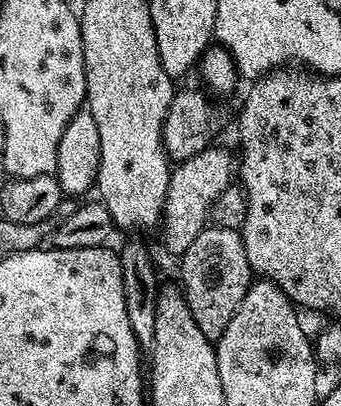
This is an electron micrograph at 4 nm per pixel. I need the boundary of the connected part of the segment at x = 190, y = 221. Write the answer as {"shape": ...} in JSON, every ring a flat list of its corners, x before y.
{"shape":[[210,146,205,148,195,158,187,158,180,161,170,171,169,185,167,186,167,198,165,208,161,211,161,244,173,255,179,258,199,238,199,234,210,223,209,211,213,208,215,198,223,194,235,180,235,156,225,148]]}

